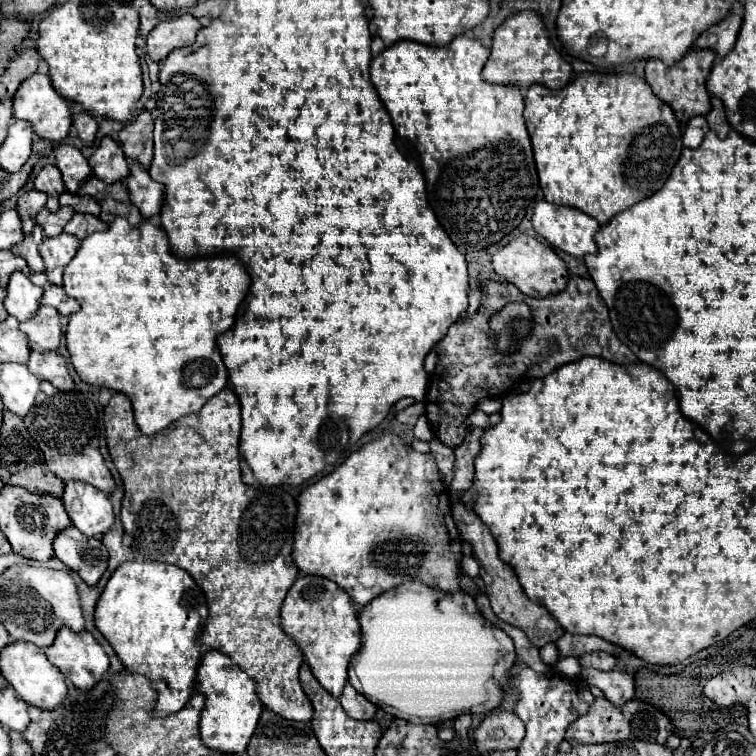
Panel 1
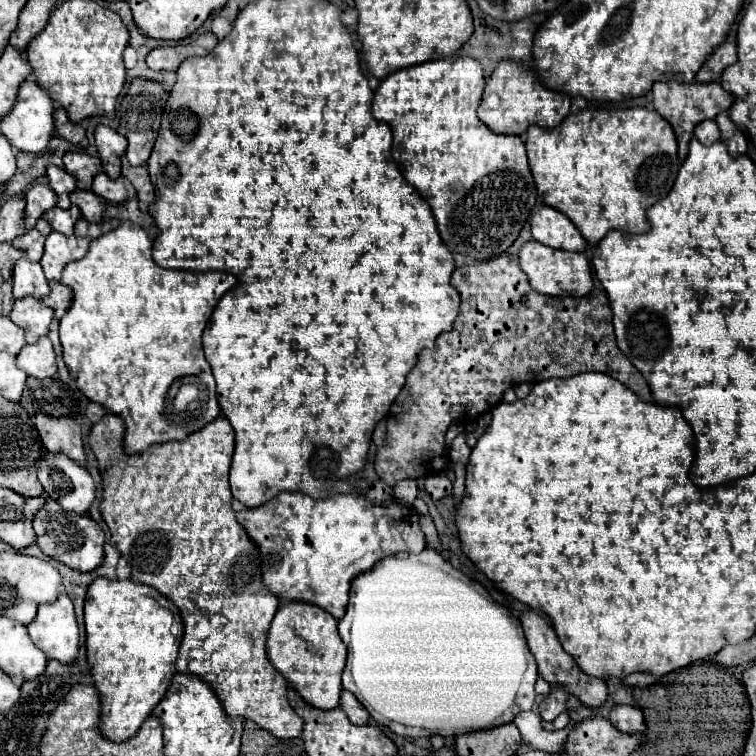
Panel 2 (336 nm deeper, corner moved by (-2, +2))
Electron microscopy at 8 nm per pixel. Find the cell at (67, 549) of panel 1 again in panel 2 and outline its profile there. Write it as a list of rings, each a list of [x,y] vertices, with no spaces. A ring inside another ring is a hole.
[[[47,499],[47,503],[35,513],[33,517],[33,529],[35,529],[35,537],[37,537],[37,547],[51,559],[57,559],[61,563],[65,563],[67,567],[75,569],[75,571],[93,571],[101,565],[103,561],[103,529],[85,513],[71,513],[71,511],[63,511],[63,507],[59,507],[57,501]]]

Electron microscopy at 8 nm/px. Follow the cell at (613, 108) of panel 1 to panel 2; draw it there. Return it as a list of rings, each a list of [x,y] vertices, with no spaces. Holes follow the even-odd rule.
[[[645,107],[615,111],[583,109],[577,115],[565,117],[563,123],[551,131],[533,125],[525,137],[529,169],[539,195],[549,207],[567,215],[591,245],[597,245],[613,229],[625,233],[647,233],[651,229],[647,209],[671,191],[681,167],[677,139],[671,125],[659,113]]]

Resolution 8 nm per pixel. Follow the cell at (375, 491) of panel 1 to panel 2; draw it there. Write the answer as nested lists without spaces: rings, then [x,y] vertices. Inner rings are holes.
[[[281,493],[261,507],[237,511],[235,517],[259,547],[263,585],[283,603],[311,603],[335,619],[343,617],[349,601],[349,585],[357,575],[369,571],[391,553],[421,553],[425,549],[425,535],[419,529],[415,509],[399,501],[379,507],[361,493],[337,493],[329,499]]]

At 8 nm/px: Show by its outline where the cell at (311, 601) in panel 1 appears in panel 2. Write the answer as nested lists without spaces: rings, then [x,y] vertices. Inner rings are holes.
[[[283,603],[267,631],[267,659],[285,677],[285,681],[317,709],[329,711],[339,705],[341,673],[347,649],[337,633],[337,619],[309,603]]]

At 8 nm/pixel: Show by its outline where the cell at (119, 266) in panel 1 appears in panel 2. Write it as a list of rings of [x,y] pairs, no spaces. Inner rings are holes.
[[[123,221],[117,229],[109,231],[107,235],[101,235],[97,239],[91,241],[91,247],[87,251],[87,255],[79,261],[71,261],[65,269],[63,269],[63,275],[61,275],[61,283],[71,287],[73,291],[73,301],[71,301],[71,307],[69,311],[65,313],[65,317],[61,319],[61,325],[59,325],[59,339],[61,339],[61,345],[63,345],[63,361],[69,369],[69,373],[75,375],[75,383],[79,387],[79,391],[89,399],[89,401],[95,401],[99,405],[105,407],[107,413],[113,413],[113,415],[119,415],[125,423],[125,437],[123,437],[123,443],[125,443],[125,453],[127,455],[135,455],[135,453],[141,453],[145,449],[149,449],[151,445],[155,443],[167,443],[167,441],[177,441],[177,439],[185,439],[189,437],[191,433],[203,429],[207,423],[215,421],[221,413],[219,409],[219,403],[217,403],[217,393],[215,393],[215,379],[213,379],[213,373],[211,373],[211,367],[209,363],[205,361],[205,355],[203,355],[203,345],[201,345],[201,335],[203,335],[203,329],[207,327],[207,321],[213,313],[213,309],[217,307],[219,299],[231,289],[235,287],[235,275],[231,273],[225,273],[225,271],[207,271],[207,273],[197,273],[197,271],[173,271],[173,269],[163,269],[159,267],[153,257],[151,257],[151,247],[153,247],[153,241],[149,239],[149,235],[135,223],[131,221]]]

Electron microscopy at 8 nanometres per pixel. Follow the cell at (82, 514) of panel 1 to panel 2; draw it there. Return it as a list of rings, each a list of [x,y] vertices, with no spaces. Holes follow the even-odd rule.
[[[47,453],[37,469],[45,493],[63,509],[87,513],[95,501],[95,483],[85,467],[63,453]]]

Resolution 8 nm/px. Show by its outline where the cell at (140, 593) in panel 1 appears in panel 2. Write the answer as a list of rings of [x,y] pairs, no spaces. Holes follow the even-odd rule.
[[[95,579],[89,585],[85,601],[87,665],[93,677],[93,685],[95,689],[99,689],[99,697],[103,697],[103,725],[99,725],[103,729],[103,737],[111,737],[111,741],[125,741],[135,737],[141,723],[163,699],[173,675],[177,673],[175,659],[183,635],[181,623],[183,619],[179,617],[179,609],[169,599],[159,595],[159,591],[153,587],[129,579]]]

